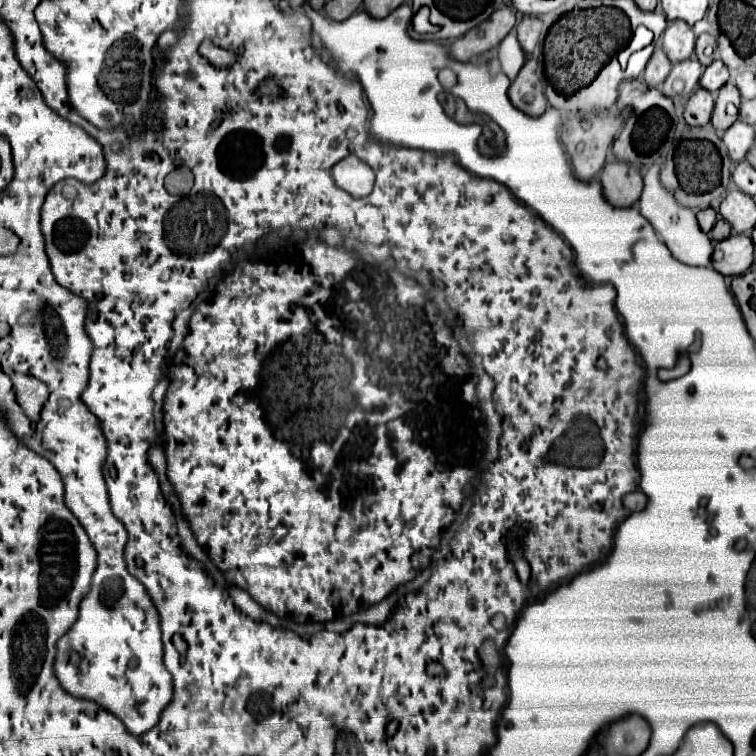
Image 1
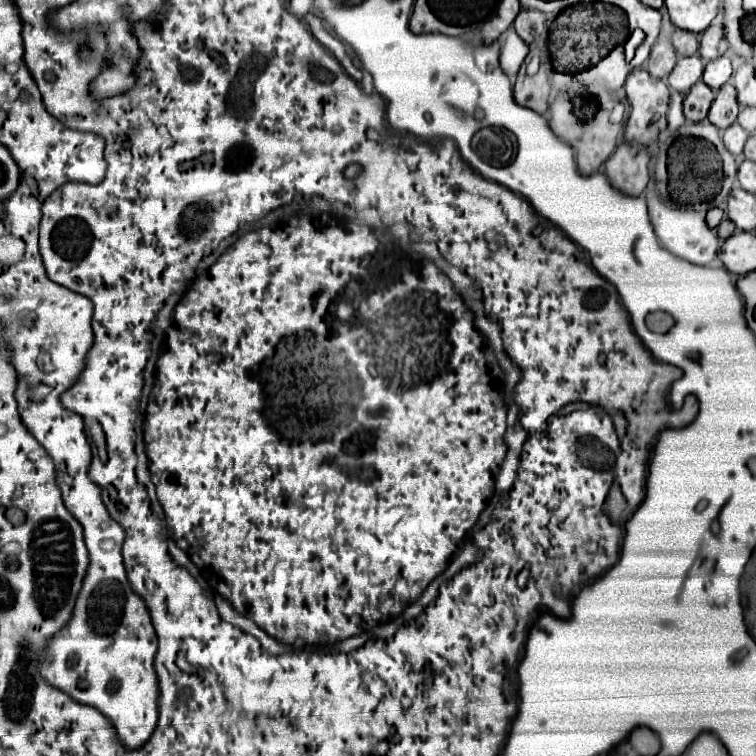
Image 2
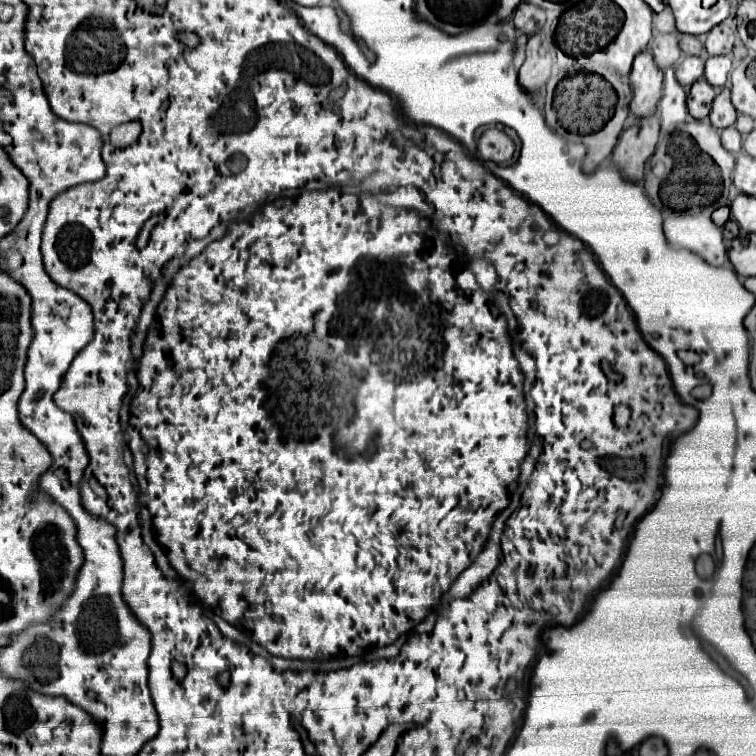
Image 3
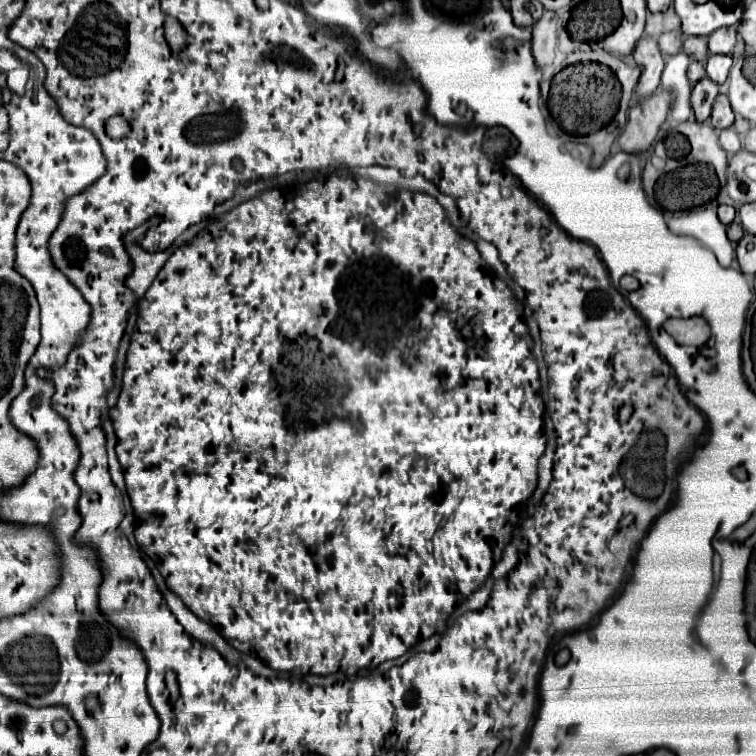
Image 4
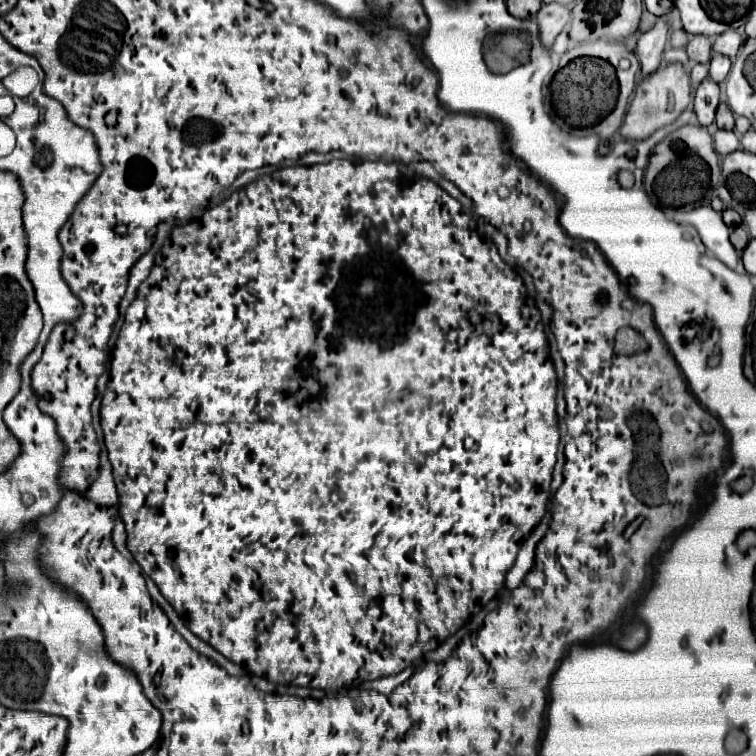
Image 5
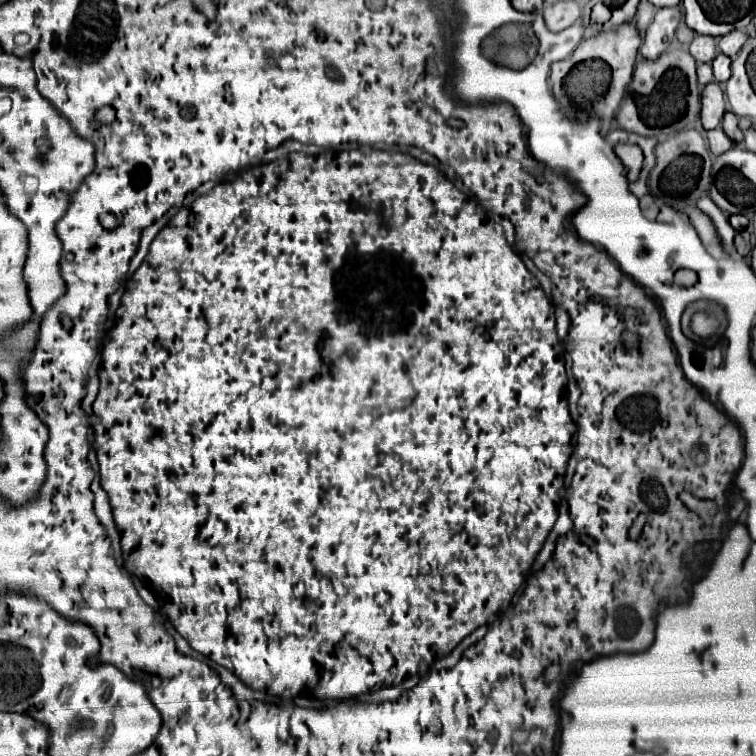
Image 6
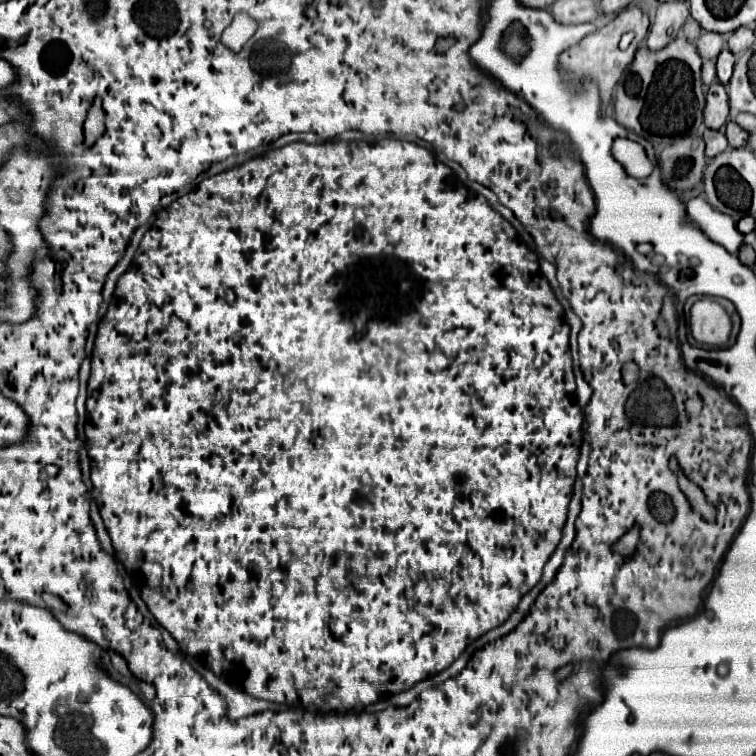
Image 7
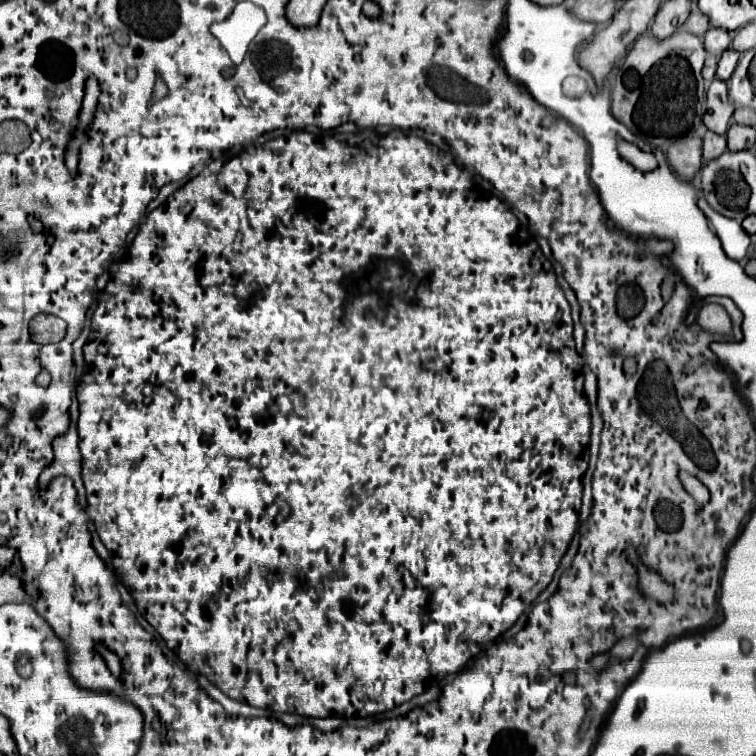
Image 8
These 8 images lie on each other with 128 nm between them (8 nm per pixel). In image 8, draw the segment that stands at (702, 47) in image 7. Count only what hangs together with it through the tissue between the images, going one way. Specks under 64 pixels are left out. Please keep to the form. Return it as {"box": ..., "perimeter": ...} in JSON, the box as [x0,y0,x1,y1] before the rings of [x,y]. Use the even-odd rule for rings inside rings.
{"box":[704,28,732,58],"perimeter":[[[710,28],[706,34],[704,34],[704,48],[706,52],[714,54],[716,58],[728,50],[732,44],[732,38],[730,38],[730,32],[724,30],[724,28]]]}

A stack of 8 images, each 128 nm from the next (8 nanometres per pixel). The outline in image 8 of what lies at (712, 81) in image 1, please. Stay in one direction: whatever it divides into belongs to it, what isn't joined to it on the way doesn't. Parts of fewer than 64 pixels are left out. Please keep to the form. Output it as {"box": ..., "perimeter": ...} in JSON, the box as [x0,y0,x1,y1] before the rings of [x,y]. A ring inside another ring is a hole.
{"box":[716,48,740,80],"perimeter":[[[728,48],[728,50],[722,54],[722,58],[718,60],[718,72],[716,72],[716,76],[718,76],[720,80],[728,80],[728,78],[732,76],[736,64],[738,64],[738,58],[740,58],[740,52]]]}

